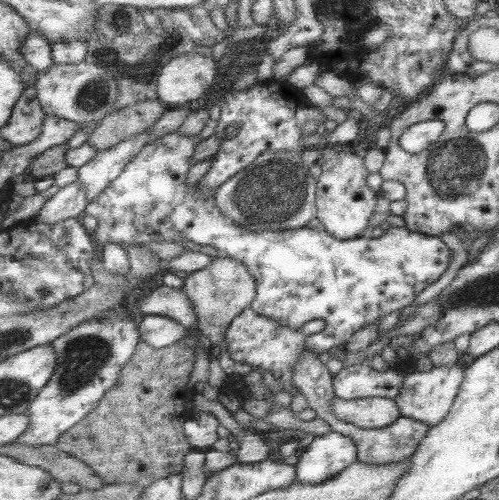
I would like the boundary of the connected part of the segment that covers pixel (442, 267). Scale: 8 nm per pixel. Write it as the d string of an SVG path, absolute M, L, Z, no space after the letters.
M173 132L173 134L169 134L169 136L165 136L165 138L157 140L157 142L149 142L149 144L147 144L143 152L140 152L139 156L128 164L125 172L117 180L114 180L114 183L102 193L102 196L99 196L98 200L91 203L86 211L87 214L94 216L99 221L99 228L95 232L95 238L101 248L111 243L122 244L124 247L144 246L149 242L162 243L163 241L167 241L173 243L176 242L177 239L188 240L190 244L196 243L203 246L215 247L227 257L235 258L249 266L251 273L254 274L259 284L258 298L255 299L255 302L252 304L252 307L256 312L259 312L259 314L271 316L273 320L277 320L279 324L287 324L287 326L293 329L303 329L303 326L315 319L327 320L328 328L324 332L313 335L307 340L308 349L313 350L318 355L328 351L329 353L335 351L338 347L341 347L343 344L346 344L347 341L351 340L353 334L359 332L359 330L363 330L364 328L368 329L368 327L374 324L379 324L387 314L391 314L391 312L395 312L395 310L403 310L403 308L415 304L413 302L417 300L417 296L423 292L423 289L429 288L431 284L435 284L435 282L441 280L441 276L449 270L449 264L452 262L451 253L453 255L453 252L451 252L451 248L447 246L447 242L443 242L439 236L427 235L423 232L414 232L408 227L399 228L397 226L387 226L386 234L380 238L359 237L353 240L340 240L325 229L311 230L311 228L301 228L288 229L287 231L275 231L274 229L253 230L253 228L238 224L233 217L226 216L218 206L216 194L218 194L218 190L221 188L217 188L213 193L201 193L199 190L201 182L199 182L197 186L195 186L195 184L191 186L190 184L191 169L195 166L195 155L198 154L199 145L201 145L201 143L203 143L203 140L198 136L185 136L185 134Z

